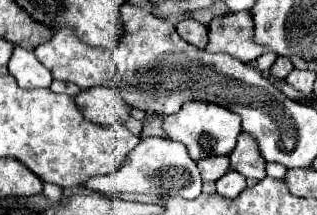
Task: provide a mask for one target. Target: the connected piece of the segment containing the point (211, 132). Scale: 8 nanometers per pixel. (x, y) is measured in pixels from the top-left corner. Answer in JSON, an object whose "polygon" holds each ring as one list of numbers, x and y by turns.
{"polygon":[[191,101,191,103,185,103,179,113,167,115,163,121,163,129,171,141,179,141,187,147,189,157,193,161,199,161,199,159,217,157,217,155,229,155,241,133,241,121,237,113,231,113,229,109,223,109,215,103]]}

